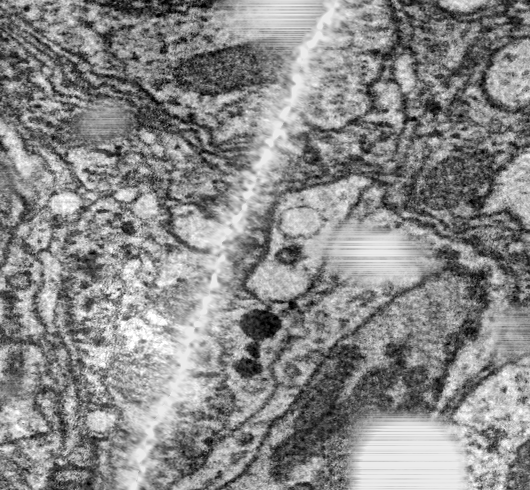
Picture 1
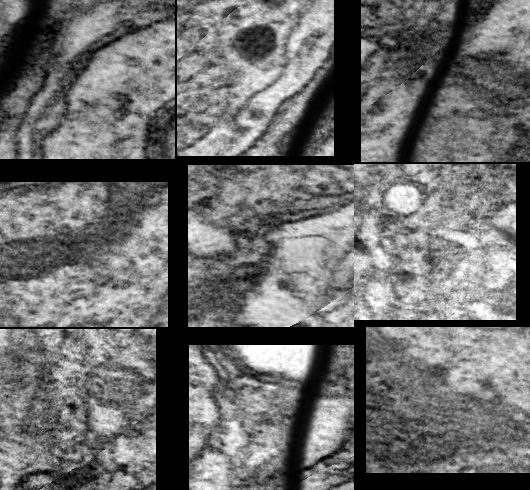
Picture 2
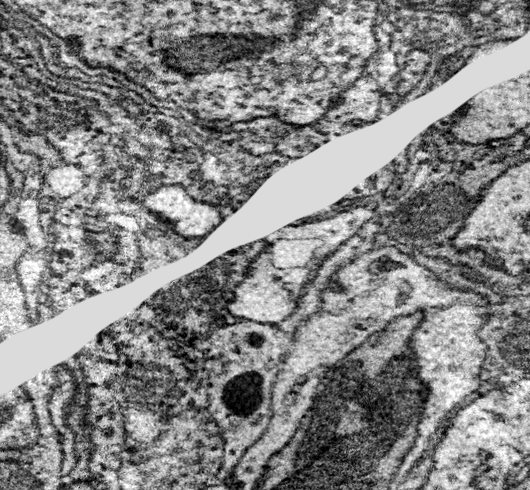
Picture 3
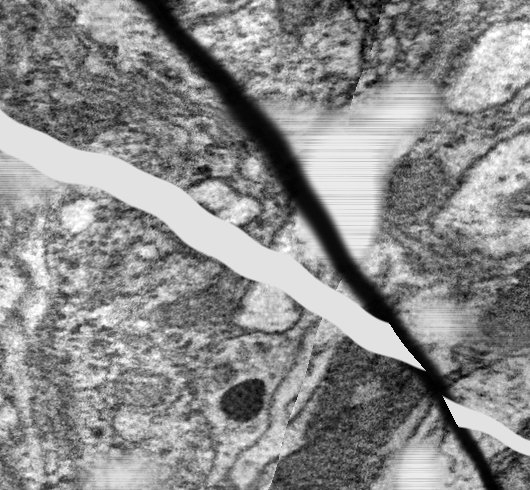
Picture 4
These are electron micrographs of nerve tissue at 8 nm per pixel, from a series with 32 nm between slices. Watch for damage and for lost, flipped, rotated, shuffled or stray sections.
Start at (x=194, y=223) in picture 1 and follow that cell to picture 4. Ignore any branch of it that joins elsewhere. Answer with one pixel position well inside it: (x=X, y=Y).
(x=216, y=198)

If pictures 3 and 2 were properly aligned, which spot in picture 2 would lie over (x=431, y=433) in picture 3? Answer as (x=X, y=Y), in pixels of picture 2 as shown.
(x=60, y=74)

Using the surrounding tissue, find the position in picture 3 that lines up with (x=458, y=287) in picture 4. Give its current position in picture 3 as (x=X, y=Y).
(x=476, y=308)

